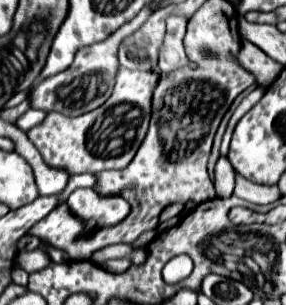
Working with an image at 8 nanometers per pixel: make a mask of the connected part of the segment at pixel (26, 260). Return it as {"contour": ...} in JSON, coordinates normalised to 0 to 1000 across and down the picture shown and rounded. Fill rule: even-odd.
{"contour":[[[147,790],[126,816],[112,823],[70,823],[63,843],[56,843],[56,862],[98,889],[98,895],[119,895],[119,889],[140,889],[154,875],[168,875],[182,856],[175,856],[175,836],[161,830],[161,797]]]}

